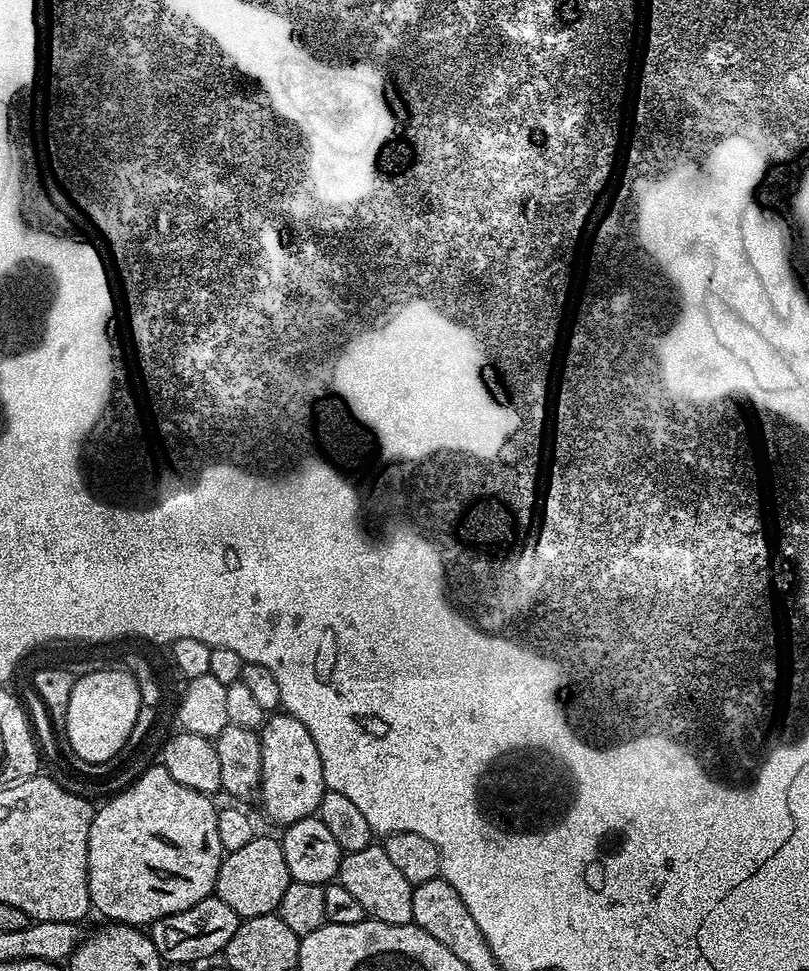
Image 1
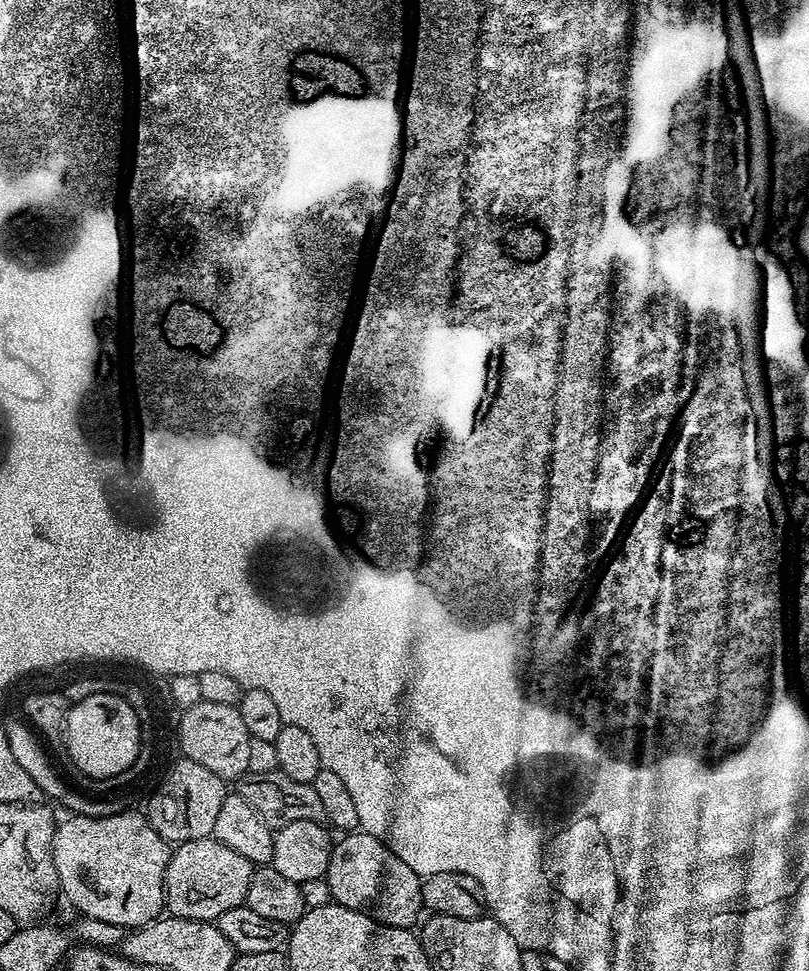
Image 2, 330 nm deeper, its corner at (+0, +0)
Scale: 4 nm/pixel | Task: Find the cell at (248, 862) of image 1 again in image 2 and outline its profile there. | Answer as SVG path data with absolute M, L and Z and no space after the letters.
M212 836L182 842L171 849L164 875L164 903L167 915L187 920L219 921L226 910L241 907L248 899L254 865L242 854L222 846Z

